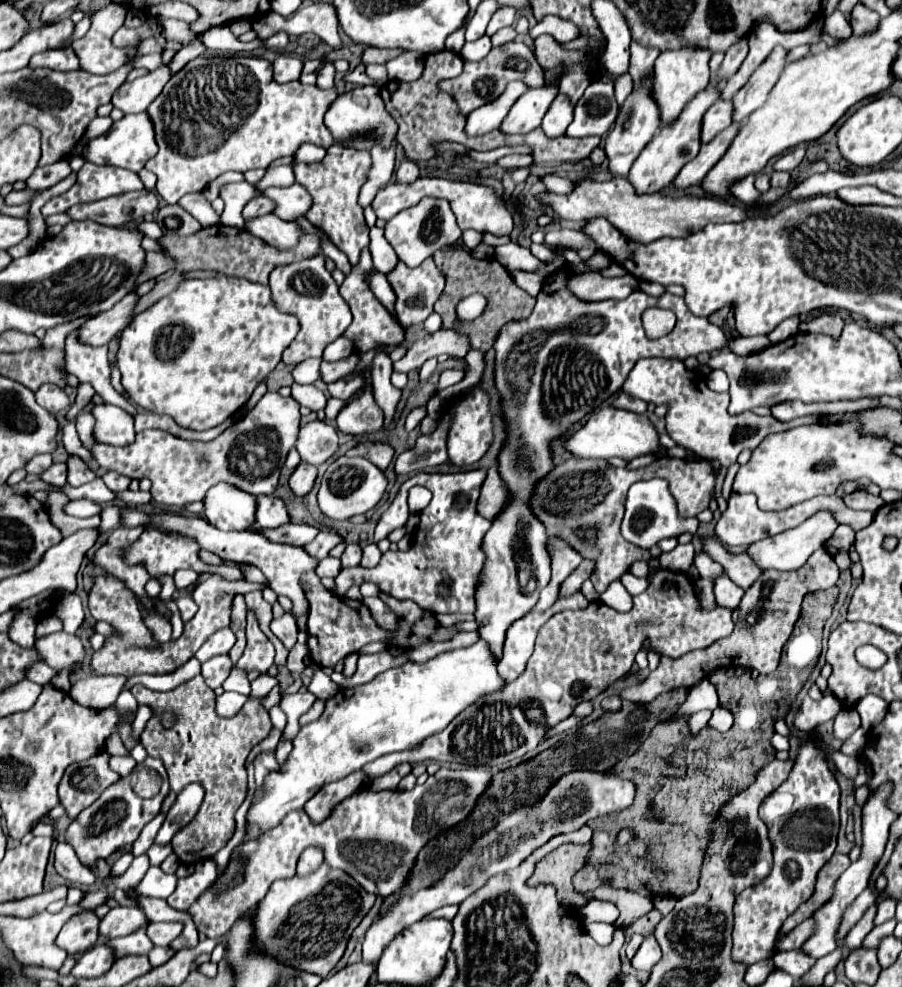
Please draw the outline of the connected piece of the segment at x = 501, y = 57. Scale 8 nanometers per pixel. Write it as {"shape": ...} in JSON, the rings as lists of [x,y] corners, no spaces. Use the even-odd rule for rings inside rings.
{"shape":[[[510,42],[510,44],[498,46],[498,48],[492,48],[490,54],[484,60],[480,60],[480,62],[466,62],[464,64],[464,72],[458,78],[440,82],[440,90],[452,94],[454,100],[458,102],[458,106],[460,106],[460,112],[464,116],[468,116],[478,106],[496,100],[504,92],[508,80],[510,82],[512,80],[522,80],[530,88],[540,88],[546,82],[544,80],[544,72],[540,68],[536,56],[532,54],[532,50],[524,42]]]}

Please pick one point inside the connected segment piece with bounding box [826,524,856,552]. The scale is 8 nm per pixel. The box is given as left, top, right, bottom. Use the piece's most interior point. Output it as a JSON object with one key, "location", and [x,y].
{"location":[843,539]}

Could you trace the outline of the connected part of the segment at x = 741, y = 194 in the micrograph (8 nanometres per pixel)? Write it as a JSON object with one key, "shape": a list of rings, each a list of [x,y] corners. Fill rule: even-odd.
{"shape":[[[746,176],[746,178],[740,178],[740,182],[734,182],[734,186],[730,186],[732,196],[742,204],[752,206],[760,196],[760,192],[754,188],[754,178],[756,176]]]}

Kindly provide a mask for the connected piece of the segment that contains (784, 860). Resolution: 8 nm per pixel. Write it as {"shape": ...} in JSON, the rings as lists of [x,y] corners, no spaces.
{"shape":[[[812,730],[802,740],[794,758],[794,768],[788,780],[762,802],[762,820],[768,826],[774,864],[770,874],[756,886],[746,888],[734,904],[734,948],[736,962],[754,964],[772,958],[776,934],[784,920],[814,894],[816,874],[832,858],[838,836],[838,798],[840,786],[828,770],[824,750],[820,748],[818,730]]]}

